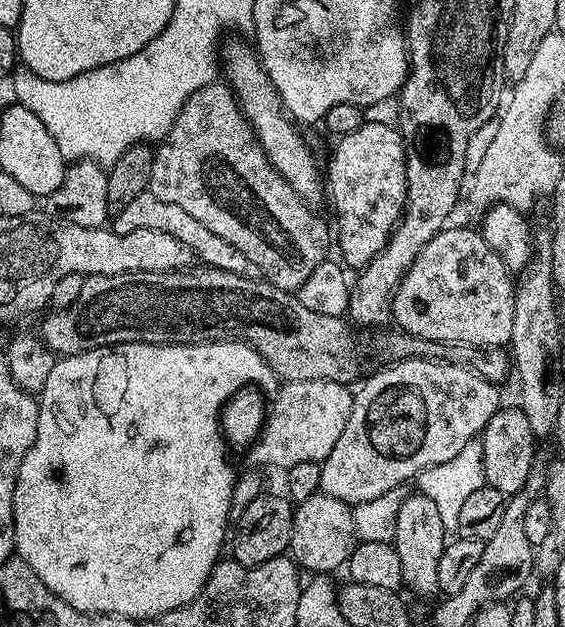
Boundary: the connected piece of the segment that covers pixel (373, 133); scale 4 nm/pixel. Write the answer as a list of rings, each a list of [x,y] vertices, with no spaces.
[[[367,120],[356,131],[352,131],[352,135],[337,138],[338,146],[330,157],[328,197],[334,200],[334,209],[338,212],[336,245],[338,241],[342,248],[341,260],[354,271],[361,271],[367,263],[376,259],[376,255],[380,255],[383,247],[390,242],[395,225],[402,220],[402,210],[406,208],[406,142],[401,132],[393,124],[390,125]]]

